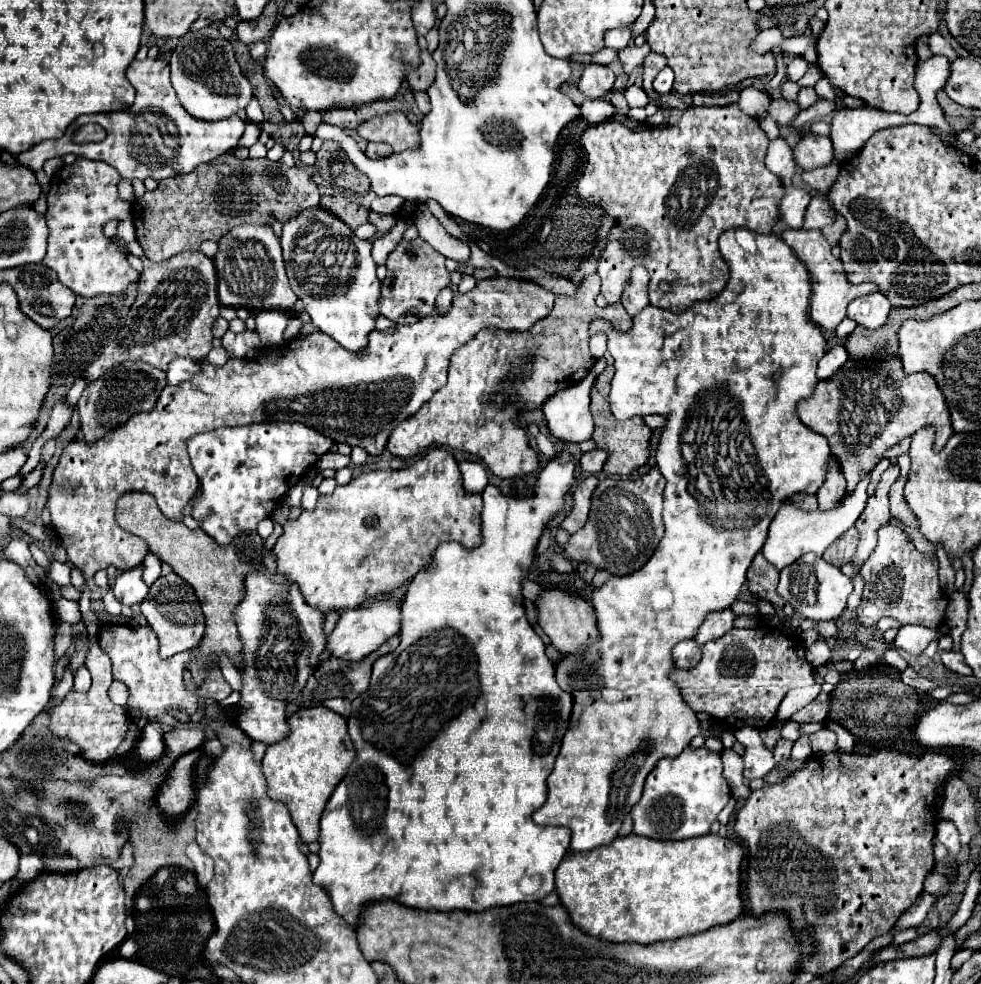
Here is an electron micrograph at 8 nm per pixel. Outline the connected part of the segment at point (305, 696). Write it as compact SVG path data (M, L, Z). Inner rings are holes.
M394 636L394 638L388 638L376 652L372 652L368 658L362 658L360 662L344 662L340 658L328 658L324 660L308 678L308 682L304 684L302 688L302 704L304 706L326 706L330 710L334 710L336 714L348 718L350 716L350 704L356 696L360 696L366 688L368 688L368 682L370 682L370 670L372 670L372 664L376 658L396 650L400 638Z

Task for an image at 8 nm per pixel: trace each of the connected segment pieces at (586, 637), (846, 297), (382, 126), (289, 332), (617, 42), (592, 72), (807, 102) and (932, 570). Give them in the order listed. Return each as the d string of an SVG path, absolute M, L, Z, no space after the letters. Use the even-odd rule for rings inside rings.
M546 588L534 600L534 606L536 606L540 628L548 634L550 642L556 646L558 652L566 654L566 652L584 650L588 646L588 642L596 642L596 622L594 622L594 614L592 614L592 606L586 600L582 600L580 596L562 592L558 588Z
M784 230L782 240L796 252L796 256L804 262L804 266L808 268L810 276L812 276L812 296L810 296L810 320L820 326L822 330L834 330L838 326L838 322L846 316L846 306L852 298L862 296L862 294L870 294L870 292L878 292L878 286L868 282L868 284L860 284L860 286L852 286L846 280L842 262L838 258L832 256L830 252L830 244L824 240L820 230Z
M400 110L362 122L358 126L358 134L368 142L388 142L394 152L408 150L420 142L418 126L412 124Z
M292 316L286 330L284 330L284 340L294 340L298 336L300 328L302 328L302 320L298 316Z
M614 28L604 34L604 46L612 50L626 48L630 44L630 28Z
M588 64L582 72L582 78L578 82L578 88L588 98L602 98L606 96L614 86L614 72L608 66L602 64Z
M802 88L800 94L798 94L800 108L808 108L808 106L812 106L816 100L818 100L818 94L816 94L814 88Z
M882 526L878 530L878 544L862 566L866 578L860 608L856 610L860 624L876 626L884 616L896 618L902 624L920 624L926 628L940 628L948 606L948 596L938 580L938 558L930 558L914 548L906 534L896 526Z

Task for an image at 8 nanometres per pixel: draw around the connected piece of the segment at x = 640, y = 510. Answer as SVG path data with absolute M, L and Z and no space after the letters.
M656 466L634 480L620 480L620 478L600 480L600 484L592 494L592 508L588 522L584 528L580 528L568 538L564 554L570 560L592 562L596 568L604 568L610 574L618 576L642 568L656 550L664 534L662 490L664 490L664 476Z

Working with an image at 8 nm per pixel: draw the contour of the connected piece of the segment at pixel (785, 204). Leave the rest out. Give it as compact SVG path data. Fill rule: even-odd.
M790 185L786 188L784 200L780 202L780 218L790 228L802 228L804 212L811 200L810 194L803 188Z

